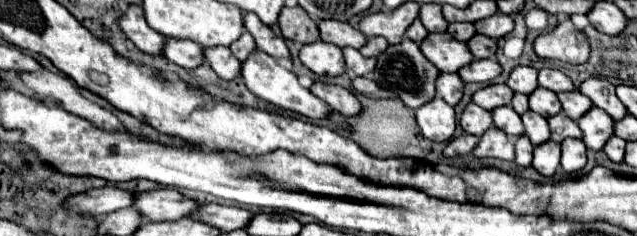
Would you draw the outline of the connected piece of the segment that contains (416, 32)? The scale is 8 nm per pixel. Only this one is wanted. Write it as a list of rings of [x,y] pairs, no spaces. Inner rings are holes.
[[[415,19],[413,25],[407,29],[407,37],[409,37],[411,41],[415,41],[417,45],[419,45],[427,35],[429,35],[429,31],[423,27],[423,23],[421,23],[419,19]]]

